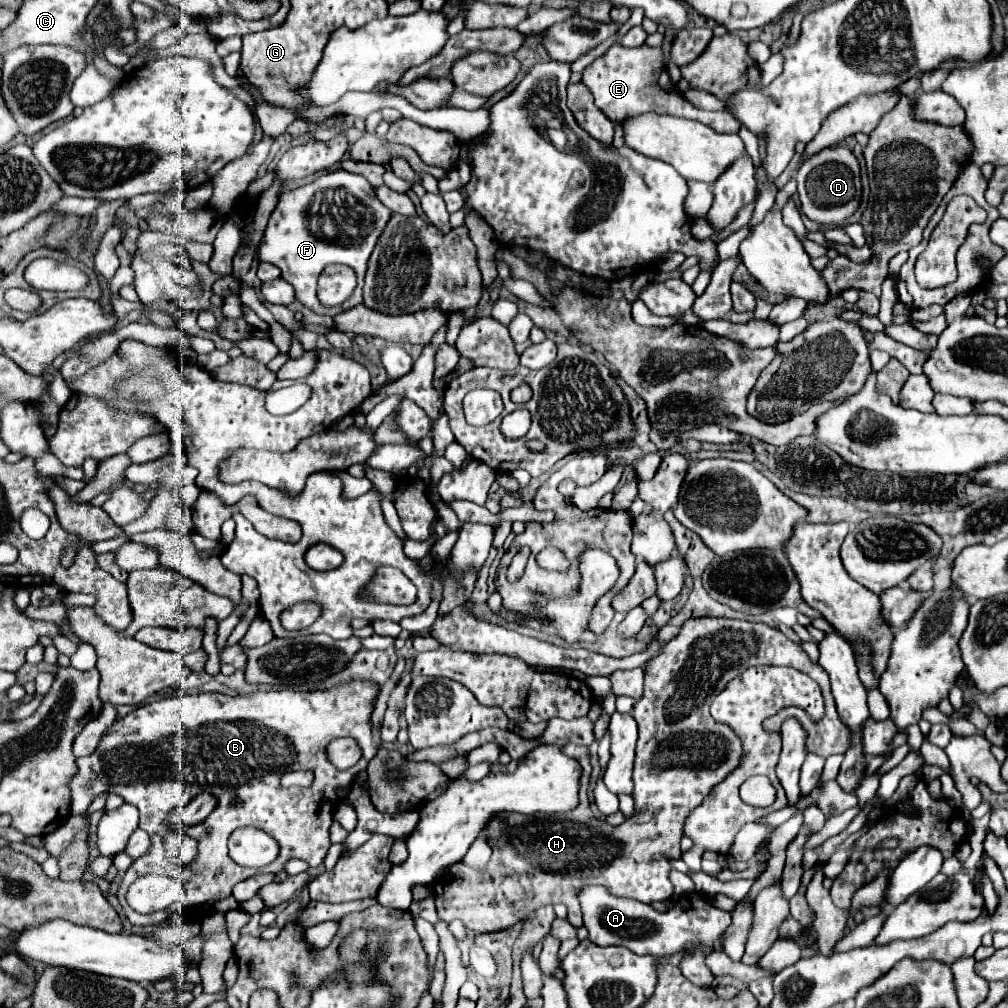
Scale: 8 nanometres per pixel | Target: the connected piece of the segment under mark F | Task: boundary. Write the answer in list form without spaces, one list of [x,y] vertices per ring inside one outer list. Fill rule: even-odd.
[[[335,170],[315,178],[311,184],[281,192],[279,204],[269,216],[263,240],[257,250],[259,262],[269,262],[281,270],[283,280],[295,288],[295,300],[317,314],[335,316],[363,302],[361,288],[367,260],[375,248],[375,240],[383,232],[391,210],[375,196],[375,188],[359,174]],[[327,264],[347,264],[357,274],[357,288],[339,306],[323,306],[317,298],[317,280]]]

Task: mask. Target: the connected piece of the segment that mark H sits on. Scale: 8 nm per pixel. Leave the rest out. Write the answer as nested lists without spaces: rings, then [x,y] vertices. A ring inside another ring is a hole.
[[[715,616],[689,618],[681,632],[663,646],[661,654],[647,662],[645,694],[635,702],[633,717],[638,726],[632,774],[635,816],[614,830],[595,818],[587,798],[589,780],[583,776],[581,806],[573,812],[551,814],[551,820],[547,814],[505,814],[505,820],[491,818],[485,826],[487,842],[493,848],[489,868],[485,868],[484,874],[462,861],[450,865],[455,870],[465,868],[463,874],[467,873],[468,880],[459,878],[457,884],[447,884],[447,896],[439,896],[439,918],[445,922],[461,920],[471,932],[485,934],[507,930],[541,906],[565,904],[569,910],[567,920],[579,928],[583,924],[579,894],[589,884],[601,884],[615,896],[633,898],[645,904],[667,900],[673,894],[667,858],[681,856],[681,838],[687,816],[703,802],[713,786],[727,778],[727,772],[741,764],[743,758],[743,744],[735,738],[735,732],[729,726],[715,722],[709,714],[711,684],[718,680],[717,695],[734,677],[748,667],[758,665],[797,668],[821,686],[825,698],[825,718],[819,724],[813,724],[801,708],[783,708],[763,722],[765,730],[781,732],[783,722],[795,718],[803,730],[807,730],[807,754],[827,758],[831,754],[843,754],[849,748],[849,730],[837,716],[829,676],[819,664],[811,664],[799,644],[767,624]],[[721,662],[749,662],[749,665],[731,667],[721,675]]]

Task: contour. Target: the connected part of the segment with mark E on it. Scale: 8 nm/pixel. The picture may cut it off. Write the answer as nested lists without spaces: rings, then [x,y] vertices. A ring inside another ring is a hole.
[[[613,44],[603,56],[599,56],[593,64],[583,70],[581,82],[591,90],[595,98],[595,106],[611,120],[619,122],[633,114],[643,112],[659,112],[669,116],[679,116],[687,120],[703,122],[719,130],[721,134],[735,134],[739,132],[739,122],[729,112],[707,112],[693,106],[679,88],[673,88],[669,72],[665,68],[665,58],[661,48],[651,48],[647,44],[639,48],[625,48],[621,44]]]

